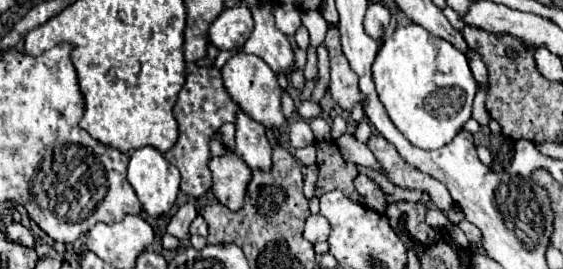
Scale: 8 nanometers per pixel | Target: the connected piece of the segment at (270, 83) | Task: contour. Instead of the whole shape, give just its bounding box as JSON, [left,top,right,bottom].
[221,52,285,128]

